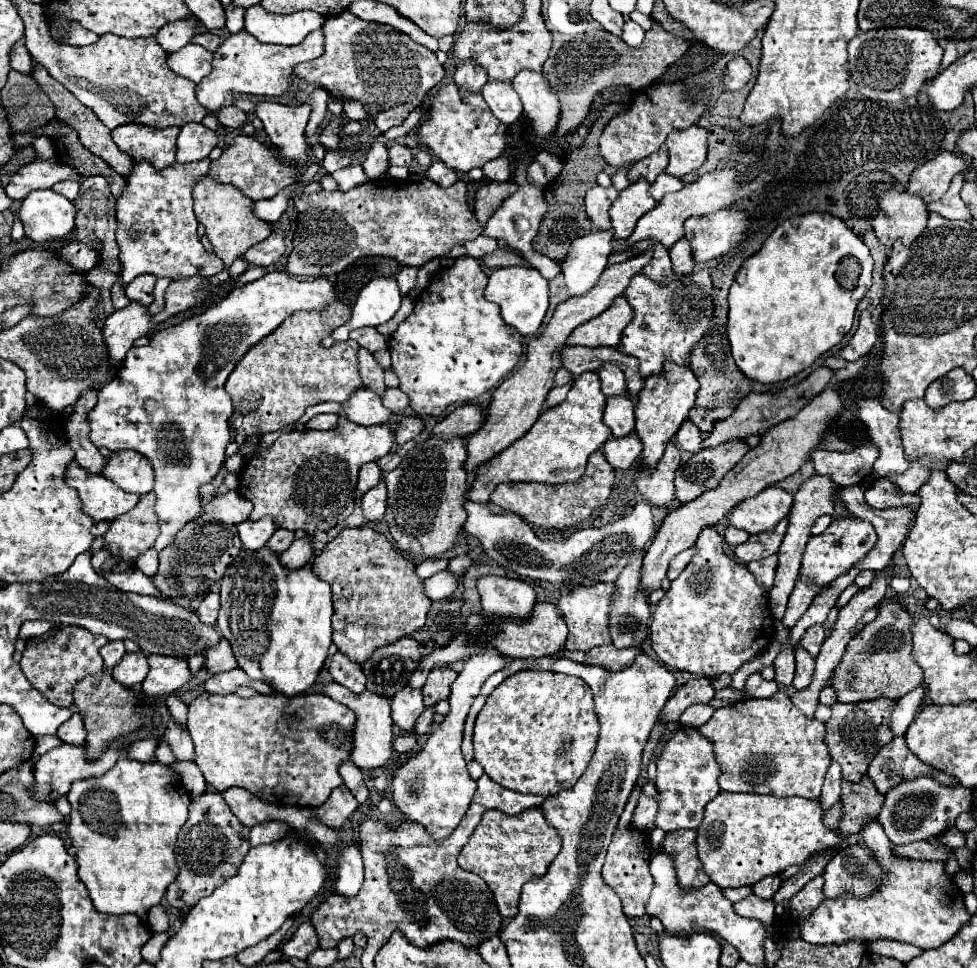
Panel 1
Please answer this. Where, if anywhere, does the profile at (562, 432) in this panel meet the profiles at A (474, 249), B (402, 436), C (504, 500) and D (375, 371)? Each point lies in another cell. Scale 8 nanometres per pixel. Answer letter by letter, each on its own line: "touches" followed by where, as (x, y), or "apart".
A: apart
B: apart
C: touches (545, 482)
D: apart

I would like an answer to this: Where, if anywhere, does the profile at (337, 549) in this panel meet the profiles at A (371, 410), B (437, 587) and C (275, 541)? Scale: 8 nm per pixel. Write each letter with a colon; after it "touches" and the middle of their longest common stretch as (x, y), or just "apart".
A: apart
B: touches (425, 592)
C: apart

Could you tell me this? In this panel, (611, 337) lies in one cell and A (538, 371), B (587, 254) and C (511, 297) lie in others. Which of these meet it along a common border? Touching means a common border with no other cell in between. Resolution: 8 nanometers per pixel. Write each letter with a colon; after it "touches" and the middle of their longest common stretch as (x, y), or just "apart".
A: touches (592, 318)
B: apart
C: apart

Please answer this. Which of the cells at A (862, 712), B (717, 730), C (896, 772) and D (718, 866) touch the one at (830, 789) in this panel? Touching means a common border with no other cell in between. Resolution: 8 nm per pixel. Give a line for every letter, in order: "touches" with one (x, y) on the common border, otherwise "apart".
A: touches (839, 766)
B: touches (823, 779)
C: apart
D: touches (820, 805)

